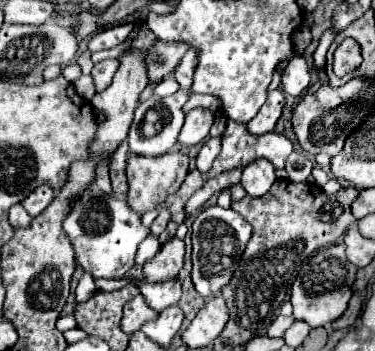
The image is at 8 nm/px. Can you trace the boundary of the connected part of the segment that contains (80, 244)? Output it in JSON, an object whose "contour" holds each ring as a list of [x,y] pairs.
{"contour":[[[92,186],[72,206],[64,220],[64,230],[76,250],[76,262],[94,278],[120,280],[134,266],[134,254],[138,244],[148,236],[148,228],[140,222],[140,216],[128,206],[126,200],[104,194],[98,186]]]}

